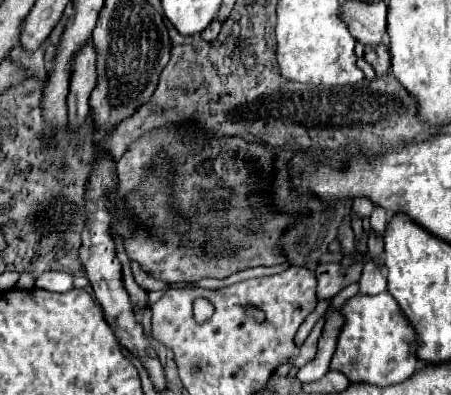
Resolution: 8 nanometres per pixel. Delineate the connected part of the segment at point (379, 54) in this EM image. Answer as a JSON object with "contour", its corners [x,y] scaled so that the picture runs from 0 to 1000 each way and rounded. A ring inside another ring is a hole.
{"contour":[[[814,119],[809,124],[809,154],[831,175],[836,190],[858,190],[863,185],[867,149],[863,149],[858,119],[845,119],[845,129],[818,129],[818,119]]]}

